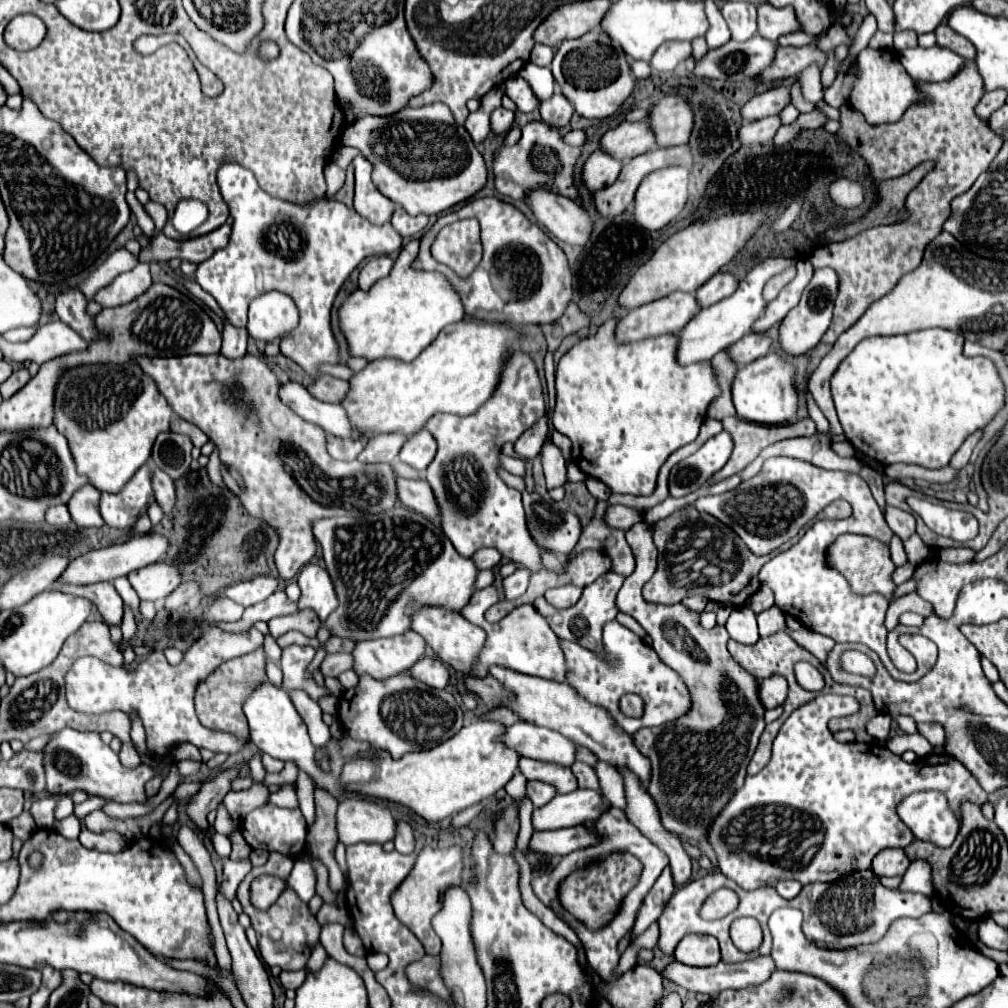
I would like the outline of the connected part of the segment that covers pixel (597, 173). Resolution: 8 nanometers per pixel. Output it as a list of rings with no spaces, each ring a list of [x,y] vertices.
[[[598,149],[586,159],[586,163],[582,167],[582,183],[588,191],[594,193],[594,191],[614,183],[620,169],[622,169],[620,161],[612,159],[610,155],[606,155],[604,151]]]

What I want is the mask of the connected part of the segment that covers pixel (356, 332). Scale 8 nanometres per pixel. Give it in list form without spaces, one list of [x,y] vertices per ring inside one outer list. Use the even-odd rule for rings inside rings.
[[[414,237],[402,247],[388,277],[376,281],[370,291],[356,289],[338,309],[340,329],[348,341],[350,357],[364,357],[368,361],[390,357],[408,363],[416,359],[446,325],[464,317],[460,297],[444,275],[410,267],[416,255],[418,239]]]

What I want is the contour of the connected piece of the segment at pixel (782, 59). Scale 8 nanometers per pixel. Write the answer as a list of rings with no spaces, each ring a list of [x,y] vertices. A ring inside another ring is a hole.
[[[816,41],[804,47],[780,47],[780,51],[776,51],[776,59],[772,61],[772,67],[766,67],[756,77],[756,81],[770,83],[770,81],[794,79],[810,65],[816,65],[818,69],[822,69],[826,65],[826,59],[828,59],[828,53],[820,51],[816,47]]]

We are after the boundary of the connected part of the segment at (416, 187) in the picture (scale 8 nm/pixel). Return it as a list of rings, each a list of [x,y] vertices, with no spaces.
[[[430,103],[418,109],[404,107],[404,111],[396,111],[396,115],[366,115],[354,121],[342,135],[342,143],[348,147],[356,147],[370,163],[372,163],[372,181],[392,201],[398,201],[410,215],[426,213],[438,215],[458,201],[466,201],[474,197],[488,179],[484,157],[474,147],[468,131],[452,119],[452,113],[444,103]]]

